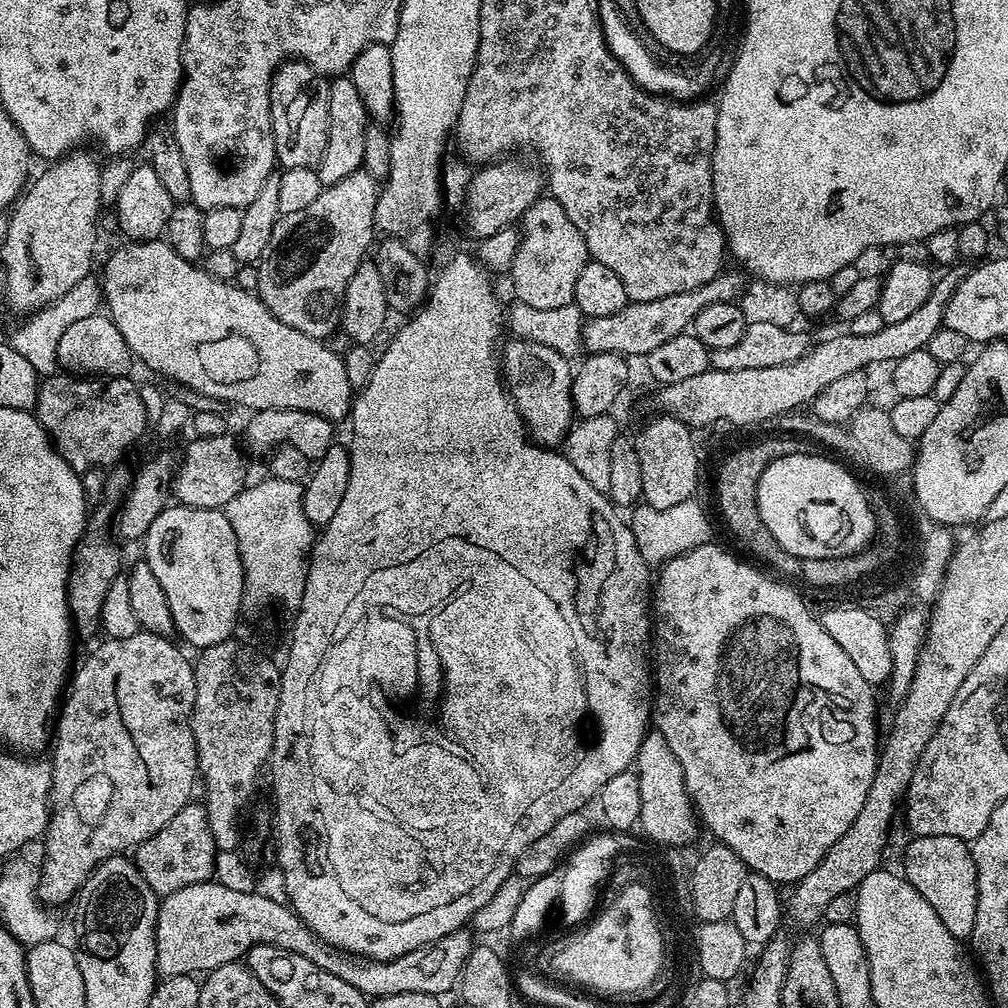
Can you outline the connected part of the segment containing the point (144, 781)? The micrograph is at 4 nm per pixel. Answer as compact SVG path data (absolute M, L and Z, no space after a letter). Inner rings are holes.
M140 631L134 638L101 639L101 644L85 658L80 669L75 669L70 683L66 688L66 699L58 712L54 724L54 743L51 745L50 763L52 765L52 789L48 795L50 811L48 813L48 828L44 831L44 861L39 861L40 885L36 891L42 904L64 904L73 899L79 892L86 878L103 860L111 856L119 856L134 850L146 838L158 834L178 810L182 810L193 799L192 787L198 784L198 765L196 763L196 743L192 733L192 711L194 710L194 694L196 693L196 669L191 659L187 660L171 643L167 636L159 636L153 632Z

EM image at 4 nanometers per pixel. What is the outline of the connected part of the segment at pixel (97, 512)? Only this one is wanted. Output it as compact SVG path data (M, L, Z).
M100 504L97 508L95 505L91 509L80 543L72 554L68 570L68 615L72 617L77 637L97 635L100 632L102 598L106 598L110 586L114 586L114 582L122 576L119 546L121 547L114 535L114 508L108 504Z

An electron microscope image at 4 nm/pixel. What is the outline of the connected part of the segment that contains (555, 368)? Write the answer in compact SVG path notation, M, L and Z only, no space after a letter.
M509 339L509 344L502 348L502 379L508 389L512 401L516 403L517 410L524 420L531 439L542 446L556 446L574 428L574 409L572 406L572 380L574 377L574 364L569 357L558 354L550 346L542 346L542 342L529 340Z

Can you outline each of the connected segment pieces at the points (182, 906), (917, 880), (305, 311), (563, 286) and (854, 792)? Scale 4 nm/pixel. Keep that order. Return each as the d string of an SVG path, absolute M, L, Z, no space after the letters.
M207 880L194 886L186 886L182 890L174 890L174 894L160 900L160 909L156 919L156 970L161 977L165 976L196 976L213 972L218 966L226 966L243 961L248 952L259 944L269 944L282 950L290 950L294 954L302 954L302 958L310 958L314 966L322 966L322 970L330 970L342 982L350 982L354 990L363 996L375 998L390 994L430 994L443 997L457 987L460 971L474 947L473 933L468 930L446 934L438 942L429 944L426 948L410 950L410 954L402 954L393 960L368 960L365 956L353 956L350 952L341 952L340 949L330 946L321 940L315 932L306 926L302 918L283 899L271 900L263 896L260 890L250 893L230 890L212 880Z
M917 836L909 841L904 848L904 879L912 883L914 890L918 890L926 902L930 902L934 914L938 914L942 926L946 926L950 934L954 934L961 942L967 941L974 930L974 918L978 918L978 882L969 841L953 836Z
M361 170L350 174L350 178L342 178L342 182L321 187L318 198L314 198L310 206L297 210L295 214L280 217L270 234L266 254L262 254L259 264L254 268L254 291L266 310L278 318L278 322L286 322L286 326L294 326L294 330L302 330L302 334L315 340L324 340L332 331L340 328L340 303L344 301L346 286L374 244L372 232L377 231L374 218L377 195L377 180Z
M545 194L526 210L518 224L520 249L514 254L510 269L515 299L537 310L555 310L574 301L574 286L578 286L578 274L589 262L588 247L578 234L578 226L570 222L566 210L551 195Z
M709 542L709 543L706 543L706 544L703 544L703 545L702 545L702 546L698 546L698 547L697 547L697 548L695 548L695 549L694 549L694 550L690 550L690 551L689 551L689 552L687 552L687 553L686 553L686 554L678 554L678 555L677 555L677 556L675 556L675 557L674 557L674 558L670 558L670 559L669 559L669 560L668 560L668 561L667 561L667 562L666 562L666 563L665 563L665 564L664 564L664 565L663 565L663 566L662 566L662 567L661 567L661 568L660 568L660 569L659 569L659 572L660 572L660 577L658 577L658 578L657 578L657 580L656 580L656 582L655 582L655 580L654 580L654 595L653 595L653 596L652 596L652 597L651 597L651 600L650 600L650 616L651 616L651 619L652 619L652 620L653 620L653 621L654 621L654 728L655 728L655 731L658 731L658 732L660 732L660 733L661 733L661 734L662 734L662 738L666 738L666 742L667 742L667 744L668 744L668 745L669 745L669 746L670 746L670 750L674 750L674 758L678 758L678 762L682 762L682 774L683 774L683 775L684 775L684 777L685 777L685 778L686 778L686 790L687 790L687 791L688 791L688 796L689 796L689 798L691 798L691 800L692 800L692 807L693 807L693 808L695 808L695 809L696 809L696 815L697 815L697 817L698 817L698 820L699 820L699 823L700 823L700 824L701 824L701 825L703 825L703 827L704 827L704 824L705 824L705 826L706 826L706 827L708 827L708 828L709 828L709 830L710 830L710 831L712 831L712 832L713 832L713 834L714 834L714 835L716 835L716 836L713 836L713 837L715 837L715 839L716 839L716 840L717 840L717 841L719 841L719 843L721 843L721 844L724 844L724 845L726 845L726 846L727 846L727 847L728 847L728 848L729 848L729 849L730 849L730 850L734 850L734 854L738 854L738 858L742 858L742 862L743 862L743 863L744 863L744 866L745 866L745 869L747 869L747 871L748 871L748 872L757 872L757 873L758 873L758 874L762 874L762 875L763 875L763 876L765 876L765 877L766 877L766 878L770 878L770 879L771 879L771 880L772 880L772 882L773 882L773 884L775 884L775 885L777 885L777 886L783 886L783 884L785 884L785 886L791 886L791 885L794 885L794 884L797 884L797 883L798 883L798 882L799 882L799 880L801 880L801 879L802 879L802 878L806 878L806 874L810 874L810 870L814 870L814 866L818 866L818 862L822 862L822 858L823 858L823 857L824 857L824 855L825 855L825 854L826 854L826 850L830 850L830 846L834 846L834 842L838 842L838 838L842 838L842 834L846 834L846 830L850 830L850 825L851 825L851 824L853 824L853 823L854 823L854 818L858 818L858 813L860 813L860 811L861 811L861 810L862 810L862 805L864 805L864 803L865 803L865 802L866 802L866 793L868 793L868 791L869 791L869 790L870 790L870 782L874 782L874 770L875 770L875 769L876 769L876 765L877 765L877 764L879 764L879 763L880 763L880 750L881 750L881 745L880 745L880 744L879 744L879 743L878 743L878 736L877 736L877 740L876 740L876 696L875 696L875 694L874 694L874 693L872 693L872 692L875 692L875 691L874 691L874 688L873 688L873 685L870 685L870 684L868 684L868 683L867 683L867 682L866 682L866 678L862 678L862 673L860 673L860 672L859 672L859 670L857 670L857 669L856 669L856 668L855 668L855 666L854 666L854 662L850 662L850 657L848 657L848 655L846 655L846 653L845 653L845 652L844 652L844 651L842 651L842 646L838 646L838 642L834 642L834 638L830 638L830 634L826 634L826 630L825 630L825 629L824 629L824 628L823 628L823 626L822 626L822 625L821 625L821 624L820 624L820 621L819 621L819 619L818 619L818 616L817 616L817 613L816 613L816 612L815 612L815 611L814 611L814 612L813 612L813 613L812 613L812 612L811 612L811 610L810 610L810 609L808 609L808 604L807 604L807 602L806 602L806 601L804 601L804 600L803 600L803 598L802 598L802 597L800 597L800 596L799 596L799 594L798 594L798 593L796 593L796 592L795 592L795 590L794 590L794 589L792 589L792 588L787 588L787 586L786 586L786 585L784 585L784 584L779 584L779 582L778 582L778 581L776 581L776 580L771 580L771 578L770 578L770 577L768 577L768 576L763 576L763 574L762 574L762 573L760 573L760 572L759 572L759 570L758 570L758 569L756 569L756 568L751 568L751 566L750 566L750 565L748 565L748 564L743 564L743 562L742 562L742 561L740 561L740 560L739 560L739 558L738 558L738 557L736 557L736 556L731 556L731 554L730 554L730 553L728 553L728 552L727 552L727 550L726 550L726 549L724 549L724 548L719 548L719 546L718 546L718 545L716 545L716 542Z

